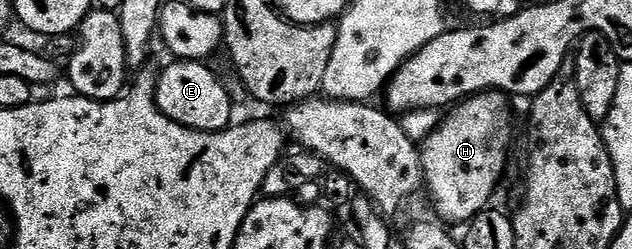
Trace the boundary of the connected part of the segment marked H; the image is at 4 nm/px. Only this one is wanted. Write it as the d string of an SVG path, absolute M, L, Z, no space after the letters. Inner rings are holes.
M494 90L468 96L466 100L454 105L448 111L451 113L440 119L438 128L433 129L426 140L422 141L419 161L423 167L425 192L431 195L431 204L436 212L434 215L440 221L463 226L490 205L487 203L494 198L495 187L507 168L507 139L511 136L510 103L512 101L507 93Z

